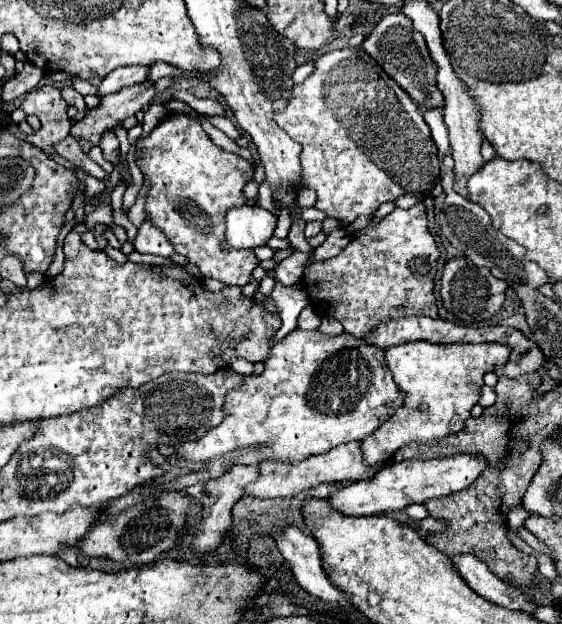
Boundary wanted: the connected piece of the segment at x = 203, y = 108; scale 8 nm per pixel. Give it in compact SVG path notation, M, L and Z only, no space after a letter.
M186 90L176 91L173 98L185 102L199 114L225 116L224 107L215 100L196 98Z

